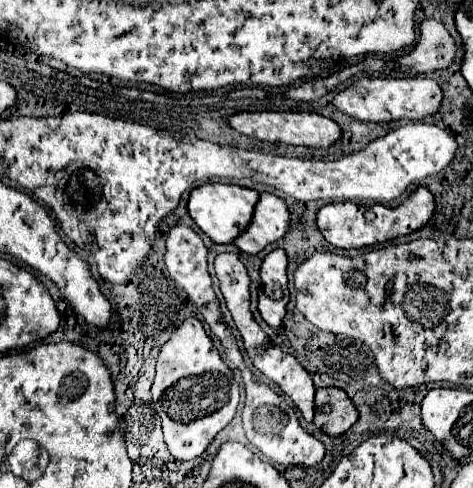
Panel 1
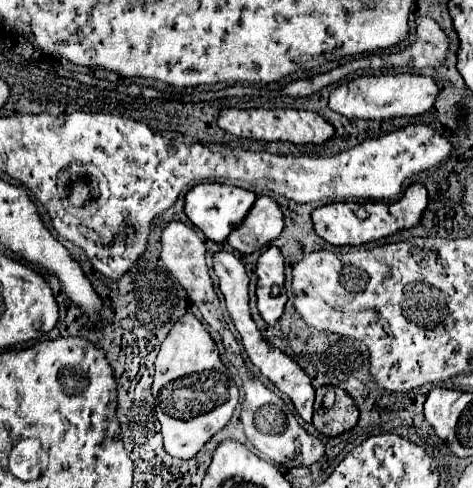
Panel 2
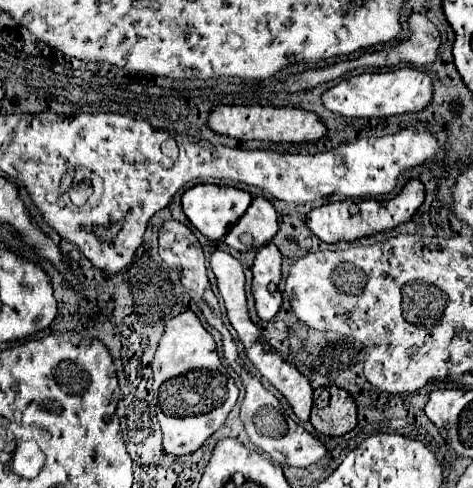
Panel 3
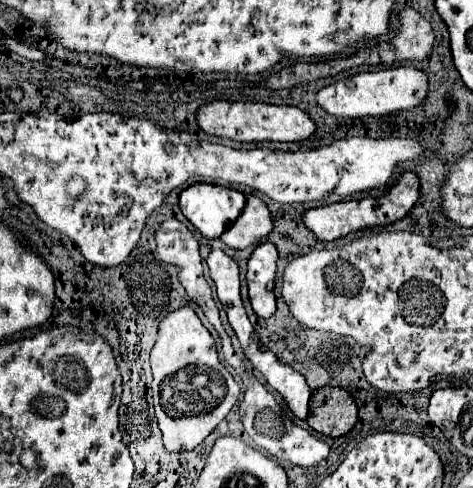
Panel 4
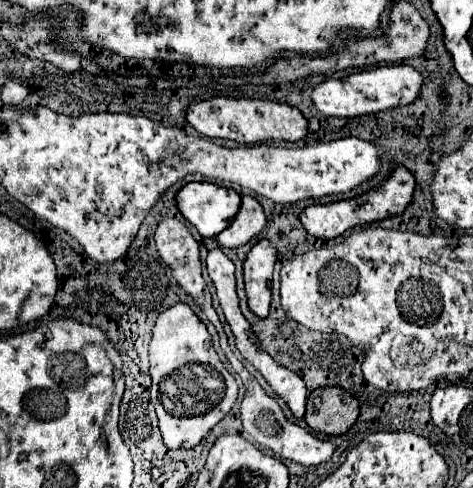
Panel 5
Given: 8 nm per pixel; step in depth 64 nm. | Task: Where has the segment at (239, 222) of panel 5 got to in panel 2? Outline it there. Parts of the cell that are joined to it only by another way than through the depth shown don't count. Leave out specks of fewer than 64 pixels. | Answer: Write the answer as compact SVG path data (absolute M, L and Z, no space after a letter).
M258 196L252 212L244 218L240 228L228 236L228 244L242 254L252 254L268 246L284 228L280 206L270 196Z

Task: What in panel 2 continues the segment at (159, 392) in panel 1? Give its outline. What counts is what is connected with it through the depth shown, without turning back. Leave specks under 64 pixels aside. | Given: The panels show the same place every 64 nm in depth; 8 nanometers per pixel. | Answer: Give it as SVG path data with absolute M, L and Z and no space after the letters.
M186 312L174 322L160 346L152 396L154 412L162 426L164 450L174 458L196 456L196 452L228 424L238 404L238 386L220 362L212 336L192 312Z

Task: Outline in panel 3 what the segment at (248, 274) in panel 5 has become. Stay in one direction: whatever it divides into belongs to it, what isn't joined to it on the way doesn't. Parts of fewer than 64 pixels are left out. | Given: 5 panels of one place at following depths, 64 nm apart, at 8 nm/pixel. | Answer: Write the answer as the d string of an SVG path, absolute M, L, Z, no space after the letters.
M270 242L256 252L252 264L252 296L262 320L272 320L282 304L282 296L278 292L278 282L282 278L280 260L278 248Z

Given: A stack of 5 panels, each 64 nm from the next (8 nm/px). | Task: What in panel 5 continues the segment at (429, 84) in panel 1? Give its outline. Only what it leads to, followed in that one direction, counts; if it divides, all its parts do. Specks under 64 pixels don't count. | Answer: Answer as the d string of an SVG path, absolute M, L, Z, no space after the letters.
M400 64L400 66L380 66L376 70L350 74L344 80L328 78L312 90L310 100L316 106L316 110L326 114L326 116L354 118L354 116L364 116L364 114L372 114L372 112L390 110L394 106L406 106L406 104L410 104L418 98L420 86L422 86L422 76L416 68L404 66L404 64Z

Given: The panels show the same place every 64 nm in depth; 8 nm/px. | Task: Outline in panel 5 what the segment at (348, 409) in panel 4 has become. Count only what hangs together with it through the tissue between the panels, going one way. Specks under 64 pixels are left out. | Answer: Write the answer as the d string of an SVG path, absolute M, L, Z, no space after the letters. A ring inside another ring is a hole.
M332 386L310 392L304 420L316 432L338 436L352 428L358 414L358 400L346 390ZM316 398L320 398L320 402L316 402Z

